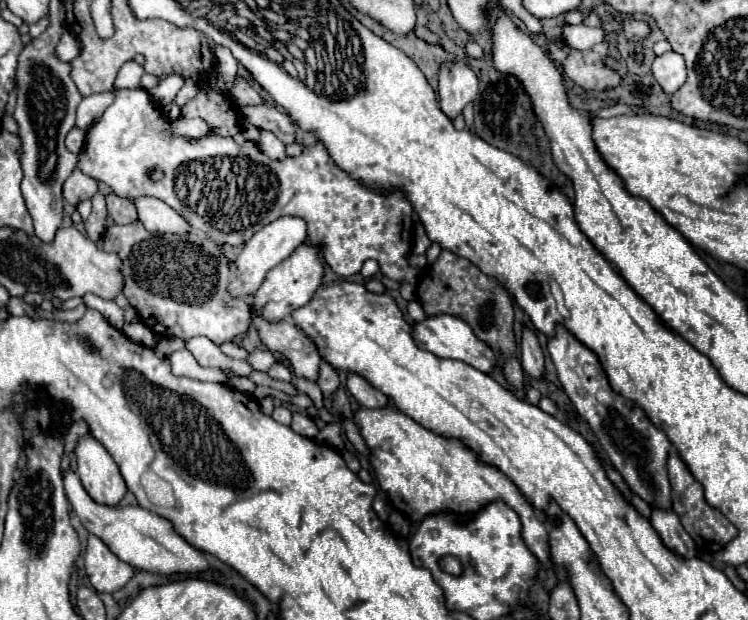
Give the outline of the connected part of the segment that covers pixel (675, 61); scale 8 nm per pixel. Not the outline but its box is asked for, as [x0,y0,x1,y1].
[652,50,686,94]

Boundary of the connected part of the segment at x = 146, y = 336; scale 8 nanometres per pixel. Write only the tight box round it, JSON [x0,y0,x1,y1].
[122,322,156,346]

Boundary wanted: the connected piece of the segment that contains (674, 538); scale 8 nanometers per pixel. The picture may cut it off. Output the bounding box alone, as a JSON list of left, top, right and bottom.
[650,506,696,558]

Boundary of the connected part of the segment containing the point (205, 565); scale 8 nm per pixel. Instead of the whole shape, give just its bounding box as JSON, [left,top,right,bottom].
[64,472,210,576]

